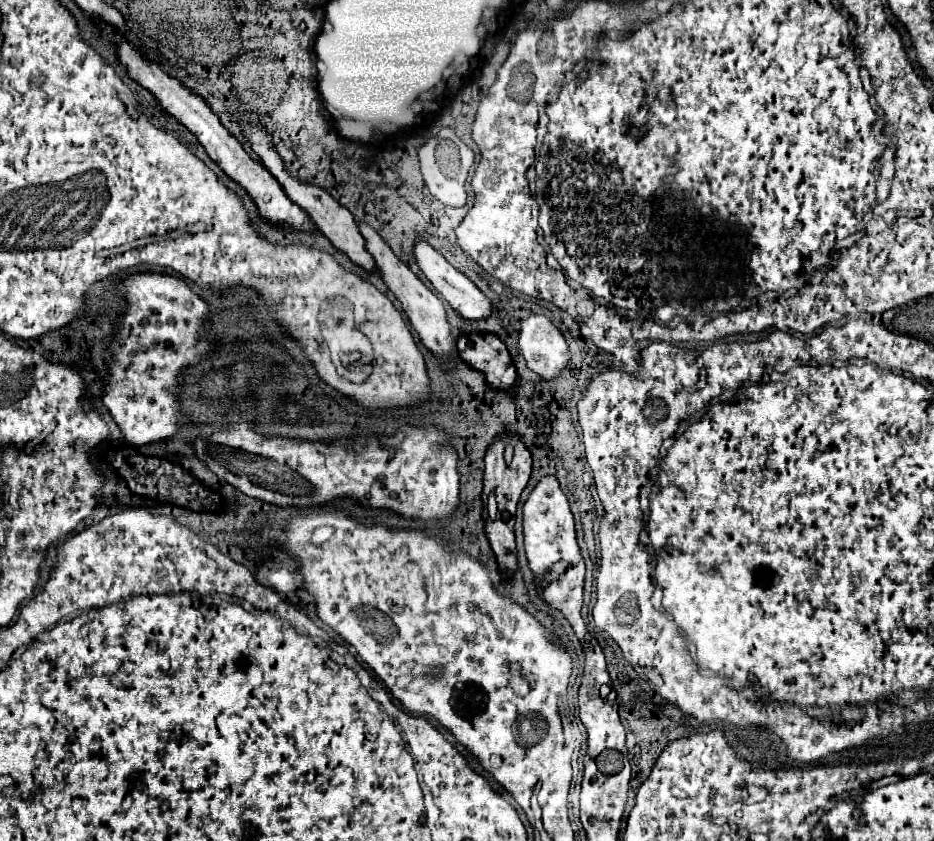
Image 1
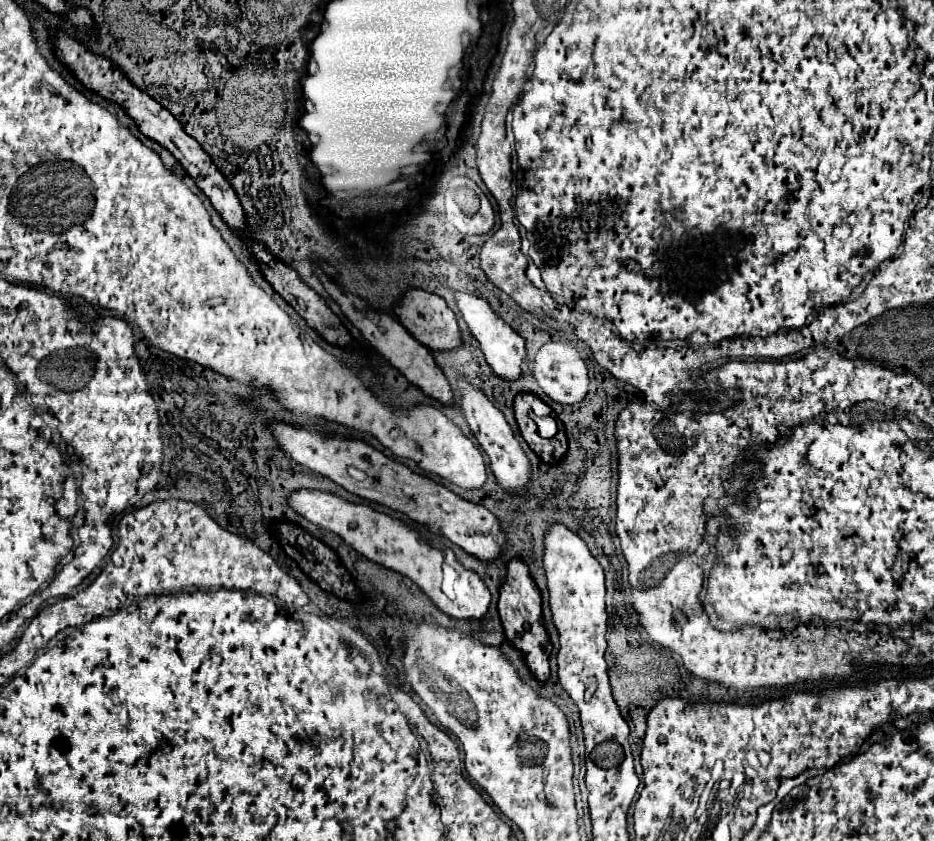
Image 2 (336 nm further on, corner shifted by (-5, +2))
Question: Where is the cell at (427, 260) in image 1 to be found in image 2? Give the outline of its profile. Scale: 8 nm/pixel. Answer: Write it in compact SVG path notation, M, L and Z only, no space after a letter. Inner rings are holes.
M455 291L455 301L457 301L457 307L459 307L471 335L479 341L481 351L483 351L487 363L491 365L491 369L503 379L517 379L523 371L521 365L523 365L523 359L525 359L523 337L517 331L513 331L507 323L503 323L503 319L493 311L489 301L481 299L481 297L475 297L467 291Z

